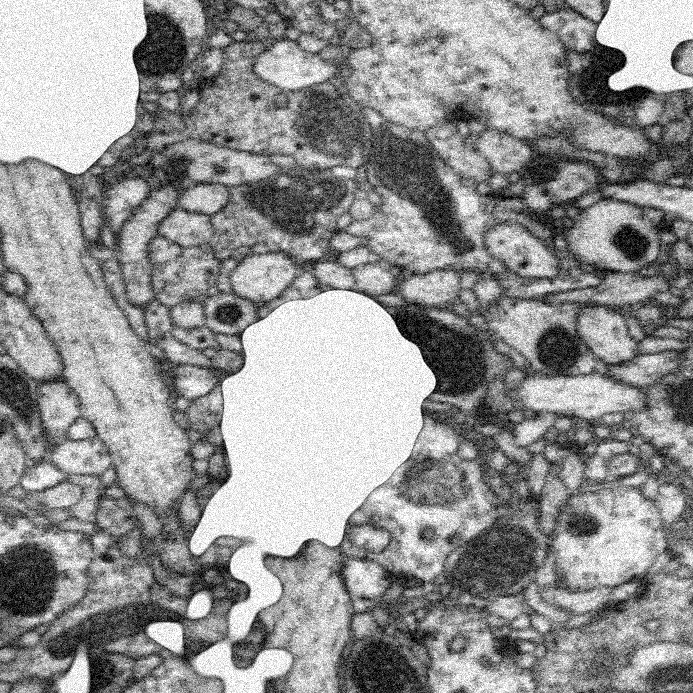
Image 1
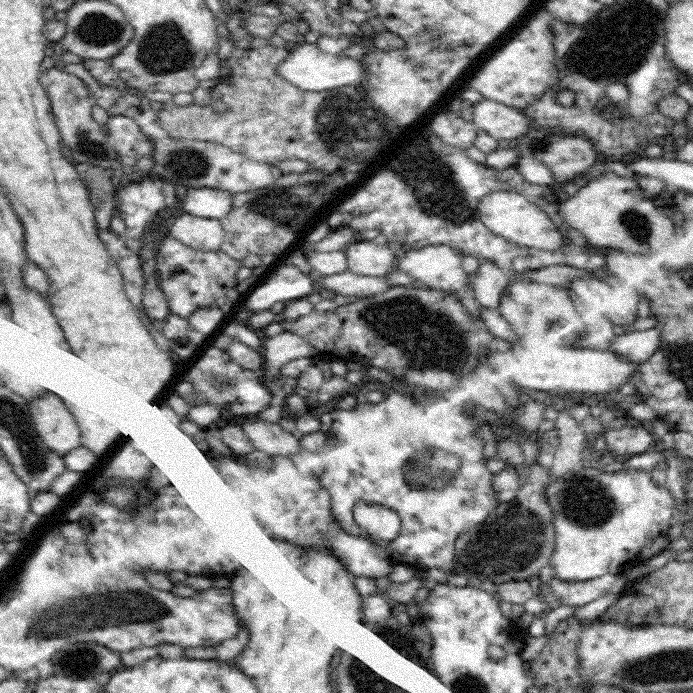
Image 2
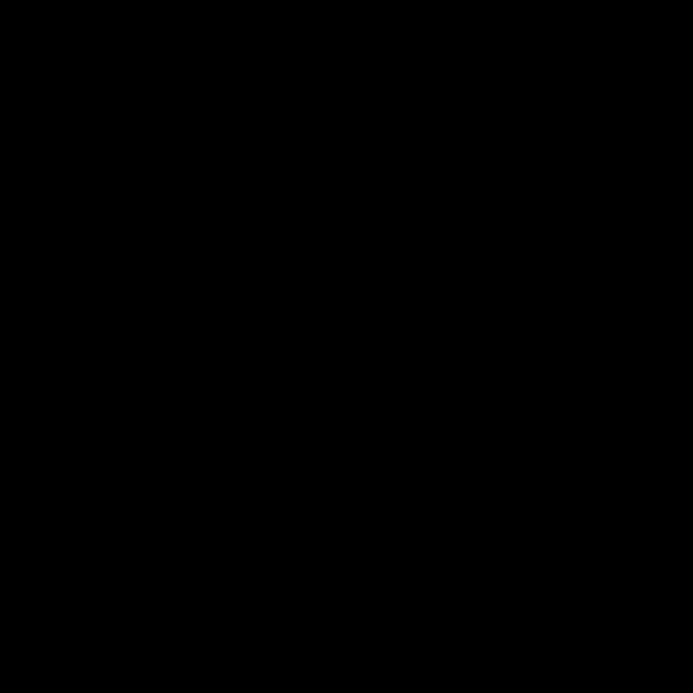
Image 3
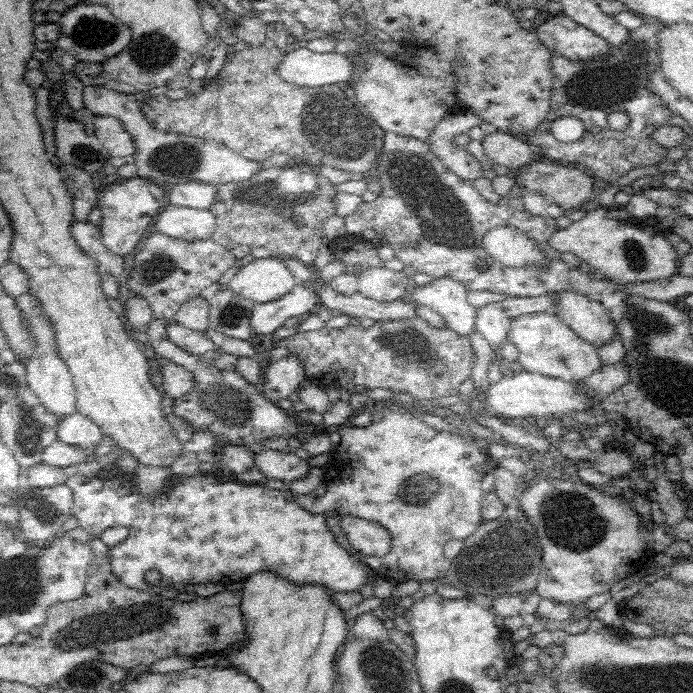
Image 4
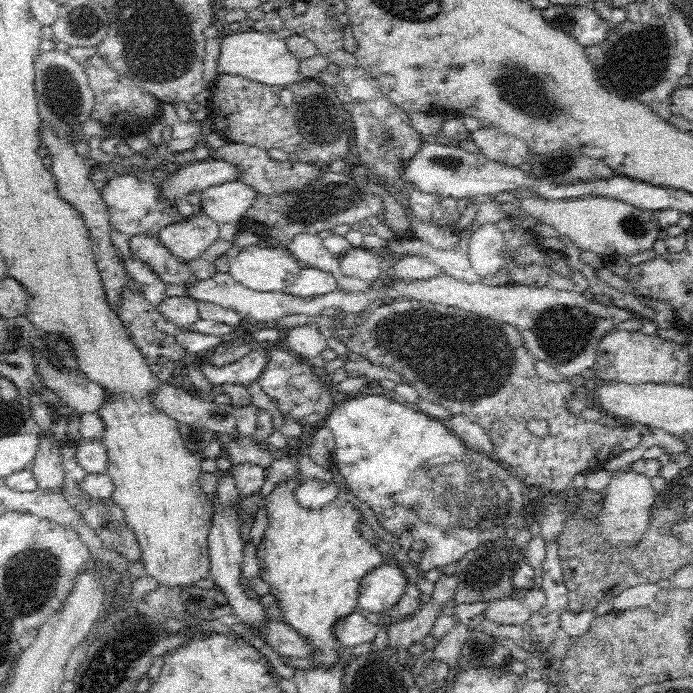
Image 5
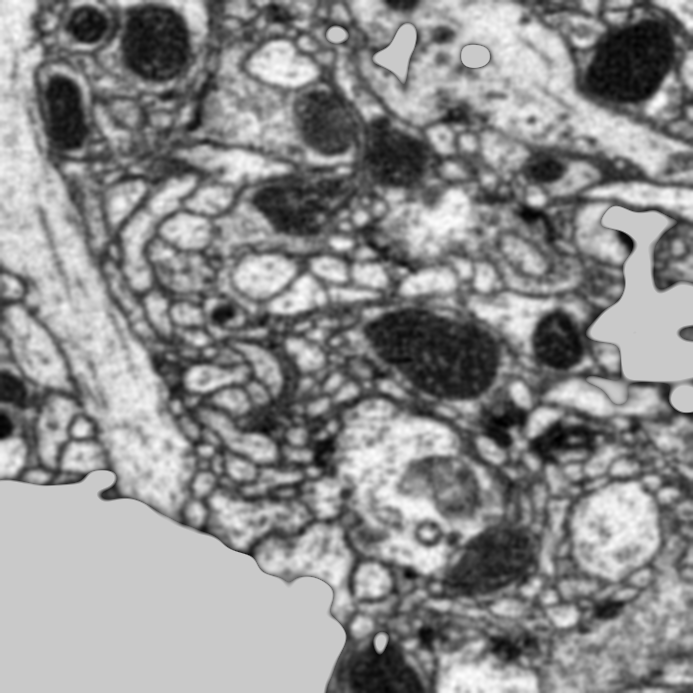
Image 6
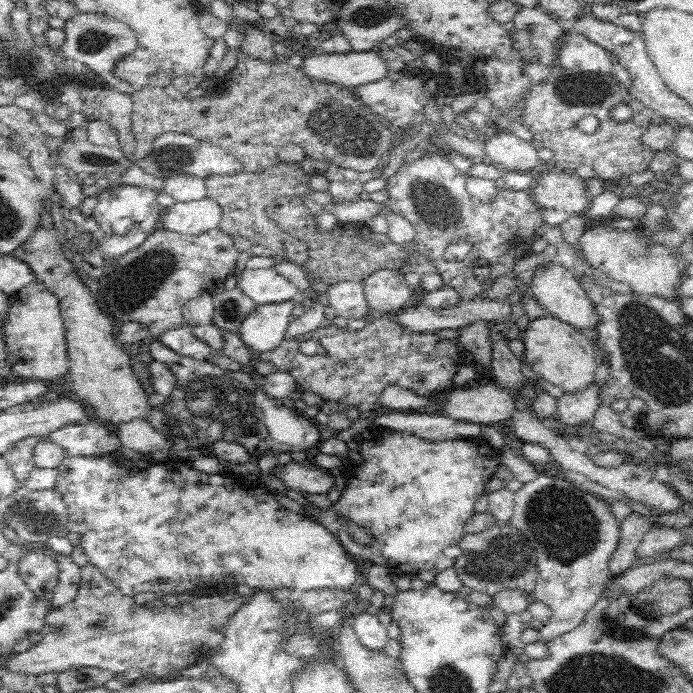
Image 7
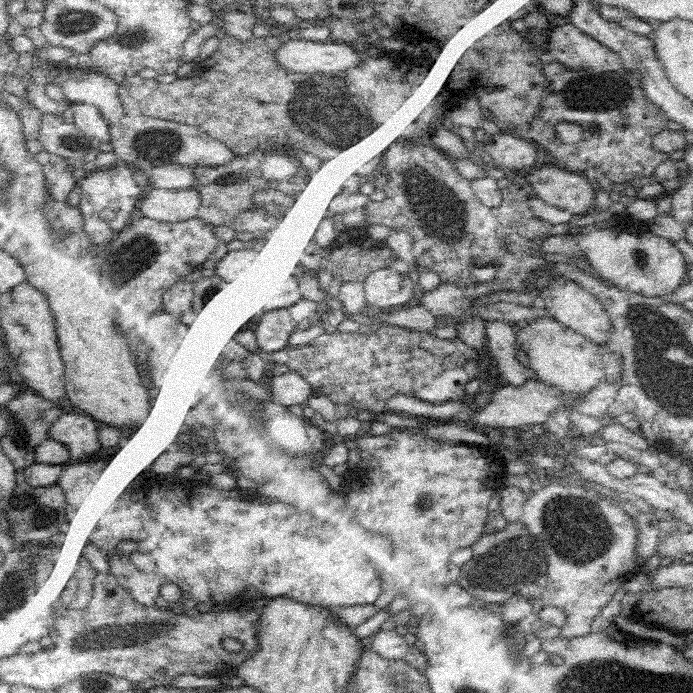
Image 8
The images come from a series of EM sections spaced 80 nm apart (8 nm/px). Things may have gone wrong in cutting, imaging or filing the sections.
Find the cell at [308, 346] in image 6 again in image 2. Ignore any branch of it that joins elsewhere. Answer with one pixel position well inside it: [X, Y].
[283, 348]

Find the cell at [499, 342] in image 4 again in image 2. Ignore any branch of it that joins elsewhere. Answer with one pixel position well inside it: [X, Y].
[490, 285]

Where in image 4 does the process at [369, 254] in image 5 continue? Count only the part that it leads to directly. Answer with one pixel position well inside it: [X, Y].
[382, 284]

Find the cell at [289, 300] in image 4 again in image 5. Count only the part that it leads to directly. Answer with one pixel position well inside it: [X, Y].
[312, 283]

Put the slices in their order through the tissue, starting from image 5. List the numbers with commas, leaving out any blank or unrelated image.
5, 6, 1, 2, 4, 8, 7

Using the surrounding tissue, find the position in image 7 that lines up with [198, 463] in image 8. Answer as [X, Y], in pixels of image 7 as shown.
[181, 449]

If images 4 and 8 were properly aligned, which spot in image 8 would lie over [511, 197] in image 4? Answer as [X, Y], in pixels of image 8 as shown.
[512, 198]

